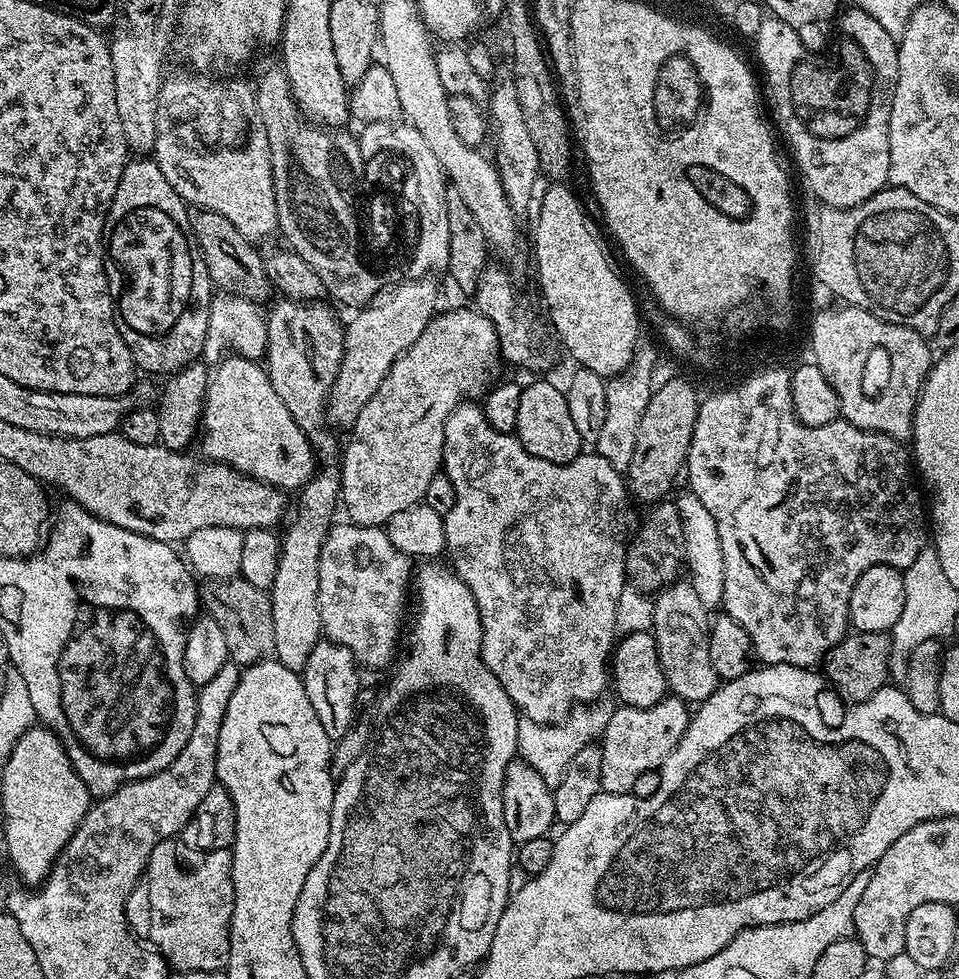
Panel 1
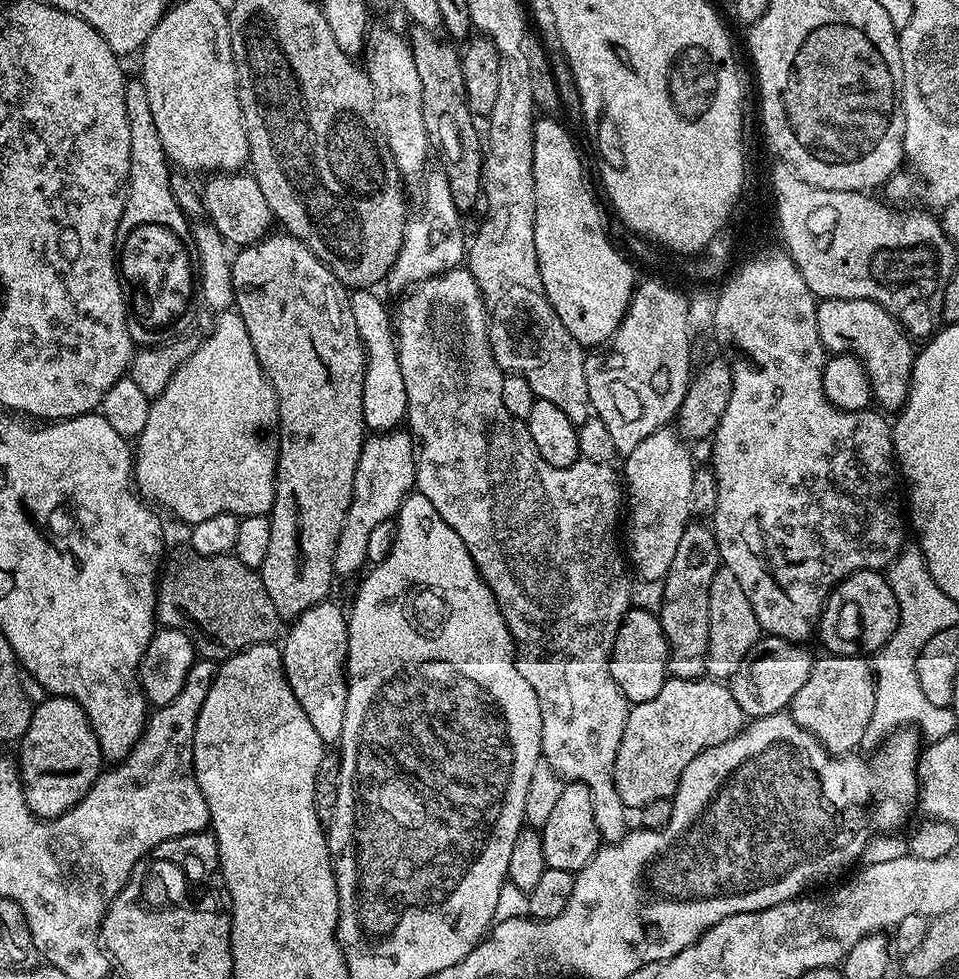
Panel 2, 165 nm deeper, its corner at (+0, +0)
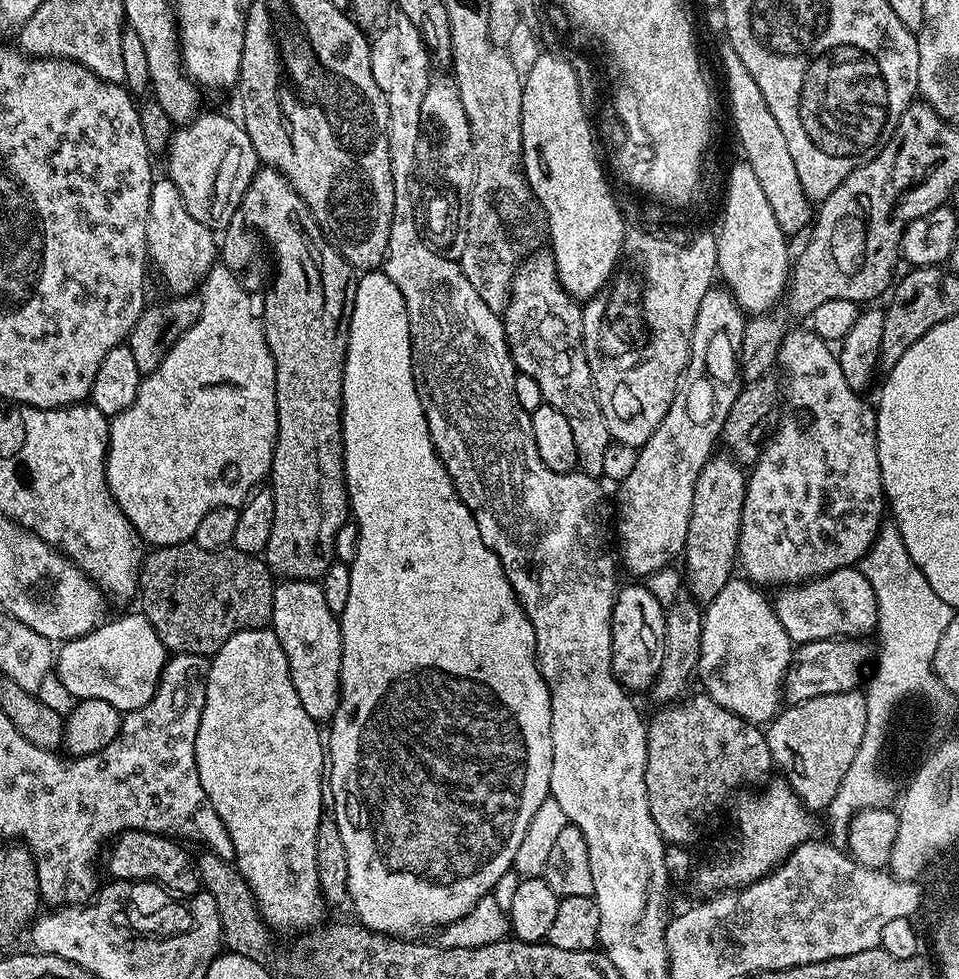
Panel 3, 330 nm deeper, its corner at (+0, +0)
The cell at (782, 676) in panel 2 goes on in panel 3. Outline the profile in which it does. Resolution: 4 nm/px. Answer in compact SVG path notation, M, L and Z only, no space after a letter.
M841 638L815 640L799 645L794 652L794 666L784 675L783 699L793 705L826 694L857 691L874 660L874 648L868 642L864 638Z

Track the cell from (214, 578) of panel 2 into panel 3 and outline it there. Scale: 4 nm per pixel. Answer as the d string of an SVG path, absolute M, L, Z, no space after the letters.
M194 542L171 544L156 548L145 555L140 565L138 601L142 615L158 634L169 653L185 652L211 658L234 634L251 628L263 628L272 619L272 590L274 577L259 555L243 552L231 546L211 552Z

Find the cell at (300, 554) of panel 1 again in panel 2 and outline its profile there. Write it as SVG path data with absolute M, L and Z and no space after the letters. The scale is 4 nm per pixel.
M269 234L263 240L257 240L255 244L246 244L239 249L240 252L231 257L232 261L232 290L231 295L236 296L235 307L240 313L242 322L246 322L246 330L250 334L250 342L254 346L254 354L262 366L265 376L272 383L276 391L278 402L278 414L280 415L280 453L276 463L276 501L272 503L270 519L270 547L266 550L266 558L259 568L260 577L266 586L266 594L270 594L270 602L274 602L274 610L278 610L281 621L291 622L300 616L310 606L321 604L329 599L328 591L332 588L334 573L332 559L334 558L334 546L338 546L338 534L342 534L342 522L346 518L346 510L352 501L354 490L354 474L356 463L364 449L366 439L366 425L364 422L364 407L362 406L362 394L364 393L364 374L366 371L366 345L360 339L360 331L354 318L352 309L352 297L349 289L345 288L340 281L321 260L316 257L304 243L296 236L287 234Z

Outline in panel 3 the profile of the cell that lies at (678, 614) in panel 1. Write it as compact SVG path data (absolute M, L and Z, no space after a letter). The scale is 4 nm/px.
M716 454L709 458L698 474L698 482L694 482L692 517L682 553L682 568L687 583L688 580L692 583L691 599L704 606L716 597L728 580L733 579L732 564L734 568L738 560L746 472L735 460L724 456Z

